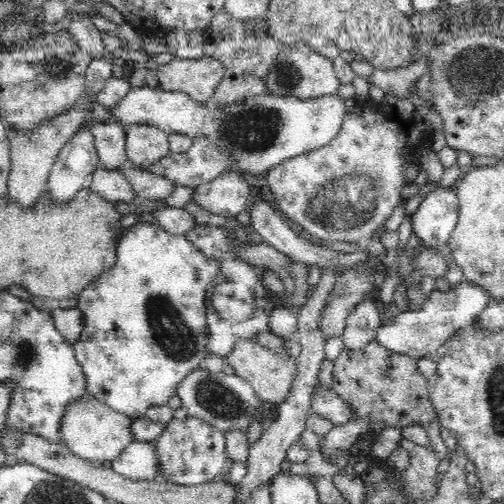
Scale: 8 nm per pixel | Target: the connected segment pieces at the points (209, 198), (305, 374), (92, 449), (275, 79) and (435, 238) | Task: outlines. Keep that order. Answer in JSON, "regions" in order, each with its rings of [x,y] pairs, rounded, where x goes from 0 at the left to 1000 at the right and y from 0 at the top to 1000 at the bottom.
{"regions":[[[[464,335],[381,377],[381,399],[437,429],[464,429],[488,415],[496,363]]],[[[639,538],[637,554],[623,567],[613,593],[593,611],[591,629],[591,659],[581,667],[579,675],[597,683],[597,700],[587,712],[587,746],[581,750],[579,772],[571,778],[567,794],[550,802],[550,829],[526,849],[518,867],[494,887],[494,907],[490,909],[488,929],[490,938],[486,946],[472,960],[474,992],[488,996],[500,980],[500,972],[536,952],[546,942],[558,937],[556,921],[567,913],[567,893],[583,873],[597,869],[597,861],[605,853],[605,837],[609,825],[617,821],[617,794],[619,780],[629,772],[635,746],[633,734],[637,732],[639,714],[645,710],[645,683],[643,665],[631,649],[631,635],[635,635],[635,619],[647,607],[647,595],[655,587],[669,550],[667,538]]],[[[183,786],[159,792],[133,810],[125,829],[125,867],[133,885],[167,913],[224,915],[258,881],[270,877],[262,861],[264,831],[242,817],[230,817],[216,802]]],[[[591,81],[577,93],[562,89],[556,103],[542,113],[530,151],[530,179],[548,190],[587,190],[619,196],[659,188],[671,181],[677,163],[663,145],[659,119],[631,103],[623,103],[615,91]]],[[[865,373],[853,379],[831,405],[827,419],[815,429],[819,458],[837,474],[843,490],[869,494],[889,486],[909,431],[907,385],[895,373]]]]}

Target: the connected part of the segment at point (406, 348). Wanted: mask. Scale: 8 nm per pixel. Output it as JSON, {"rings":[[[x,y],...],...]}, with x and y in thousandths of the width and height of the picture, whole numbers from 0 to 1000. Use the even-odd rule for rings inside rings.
{"rings":[[[923,556],[895,567],[889,579],[861,573],[853,593],[841,599],[831,617],[802,617],[778,643],[754,647],[746,655],[742,677],[778,698],[806,702],[827,714],[849,708],[863,696],[875,698],[875,687],[889,679],[889,667],[923,645],[937,643],[976,593],[950,563]]]}

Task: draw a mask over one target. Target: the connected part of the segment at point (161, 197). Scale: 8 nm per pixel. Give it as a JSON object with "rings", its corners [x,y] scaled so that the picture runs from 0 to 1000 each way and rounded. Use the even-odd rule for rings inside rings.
{"rings":[[[250,339],[244,349],[258,359],[280,397],[294,393],[323,401],[347,375],[333,357],[306,349],[302,341]]]}

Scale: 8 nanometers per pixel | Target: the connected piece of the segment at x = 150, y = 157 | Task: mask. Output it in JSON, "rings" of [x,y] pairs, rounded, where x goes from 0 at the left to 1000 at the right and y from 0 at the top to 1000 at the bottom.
{"rings":[[[266,246],[248,250],[252,319],[266,327],[298,327],[323,317],[335,300],[335,268],[310,250]]]}

